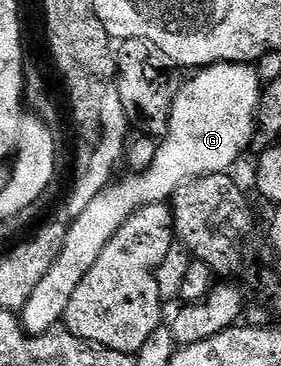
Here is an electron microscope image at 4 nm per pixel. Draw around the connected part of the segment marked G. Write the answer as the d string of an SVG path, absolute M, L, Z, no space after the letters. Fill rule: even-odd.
M214 63L211 67L198 70L194 74L197 76L186 87L184 84L178 90L171 109L169 128L157 143L157 152L151 165L140 173L130 174L130 179L125 179L122 183L116 182L114 185L108 186L91 201L91 205L87 206L83 213L68 224L63 249L59 253L55 265L51 265L47 277L43 277L43 281L39 281L39 285L35 285L35 293L31 293L27 305L19 313L22 328L28 334L42 335L53 330L64 320L67 305L71 301L75 289L79 289L79 281L83 281L83 277L95 265L95 261L99 261L104 247L130 217L137 214L143 207L161 205L172 200L176 191L190 179L202 179L204 175L220 175L228 172L229 166L245 150L247 152L250 150L257 122L257 106L261 104L263 90L263 83L257 80L257 75L253 70L252 66L243 63Z

